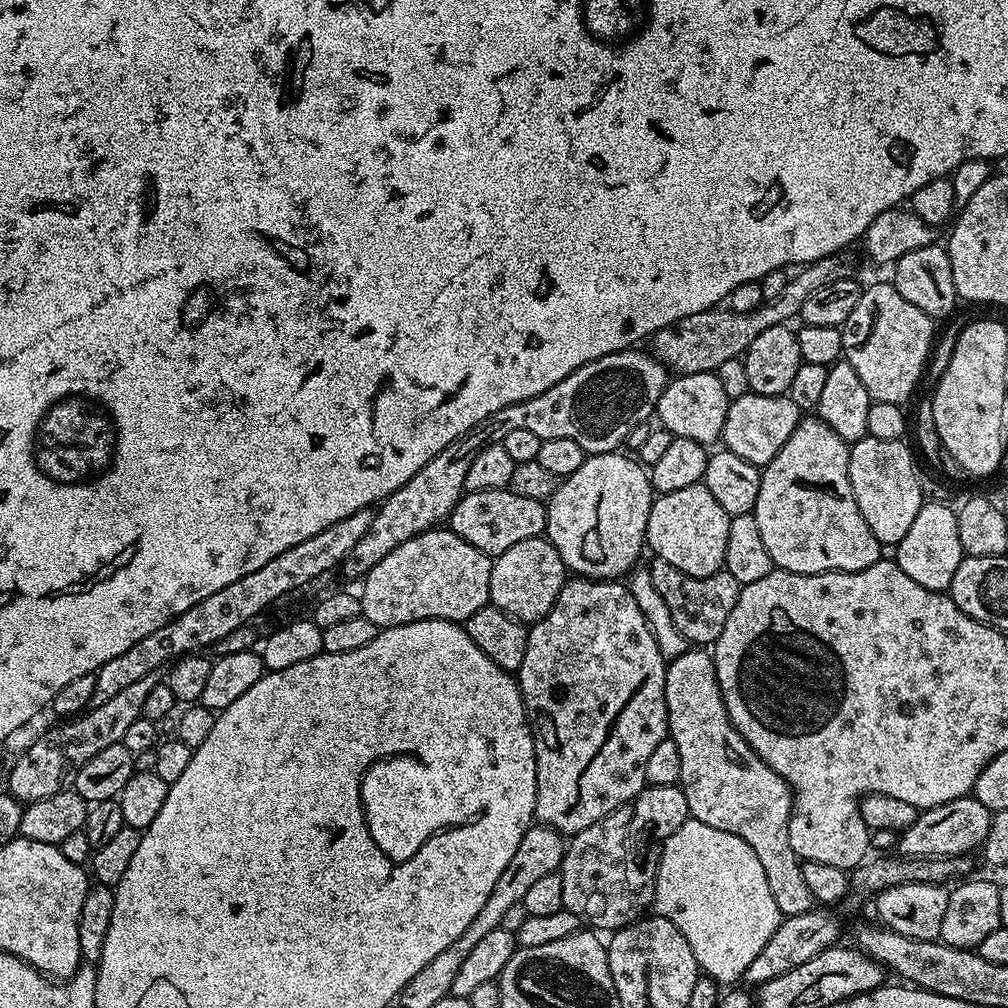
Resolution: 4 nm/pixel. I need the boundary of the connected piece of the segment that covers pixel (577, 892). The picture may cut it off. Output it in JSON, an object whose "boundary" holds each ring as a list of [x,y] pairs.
{"boundary":[[[631,807],[614,810],[606,814],[606,818],[598,818],[594,826],[586,826],[586,830],[576,833],[564,849],[564,861],[559,870],[564,908],[581,921],[588,923],[589,920],[593,929],[625,928],[641,919],[656,899],[653,869],[643,868],[632,854],[633,845],[628,835],[631,821]]]}

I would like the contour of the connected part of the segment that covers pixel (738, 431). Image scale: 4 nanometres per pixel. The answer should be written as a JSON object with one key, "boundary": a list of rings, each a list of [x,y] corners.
{"boundary":[[[748,391],[742,398],[729,403],[722,437],[723,447],[738,454],[738,458],[746,458],[746,462],[751,464],[757,466],[769,464],[774,454],[778,454],[782,446],[786,446],[786,438],[794,434],[800,419],[802,409],[788,395],[763,396]]]}

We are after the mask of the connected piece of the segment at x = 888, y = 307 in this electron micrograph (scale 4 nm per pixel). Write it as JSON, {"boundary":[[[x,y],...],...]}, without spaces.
{"boundary":[[[885,282],[864,288],[862,298],[858,298],[858,306],[854,306],[840,333],[843,359],[854,366],[872,401],[907,405],[924,372],[928,351],[932,348],[932,327],[932,317],[922,314],[918,306],[906,302],[906,298],[898,294],[895,284]]]}

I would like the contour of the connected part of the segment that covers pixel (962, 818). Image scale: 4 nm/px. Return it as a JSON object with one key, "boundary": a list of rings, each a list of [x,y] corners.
{"boundary":[[[969,794],[962,798],[954,798],[954,802],[942,802],[942,806],[925,808],[916,817],[916,821],[910,827],[903,829],[898,836],[898,852],[901,857],[917,860],[918,858],[934,858],[943,856],[951,858],[954,856],[967,857],[968,852],[972,852],[983,845],[984,839],[990,834],[990,826],[994,813],[982,802],[976,800],[975,795]]]}

